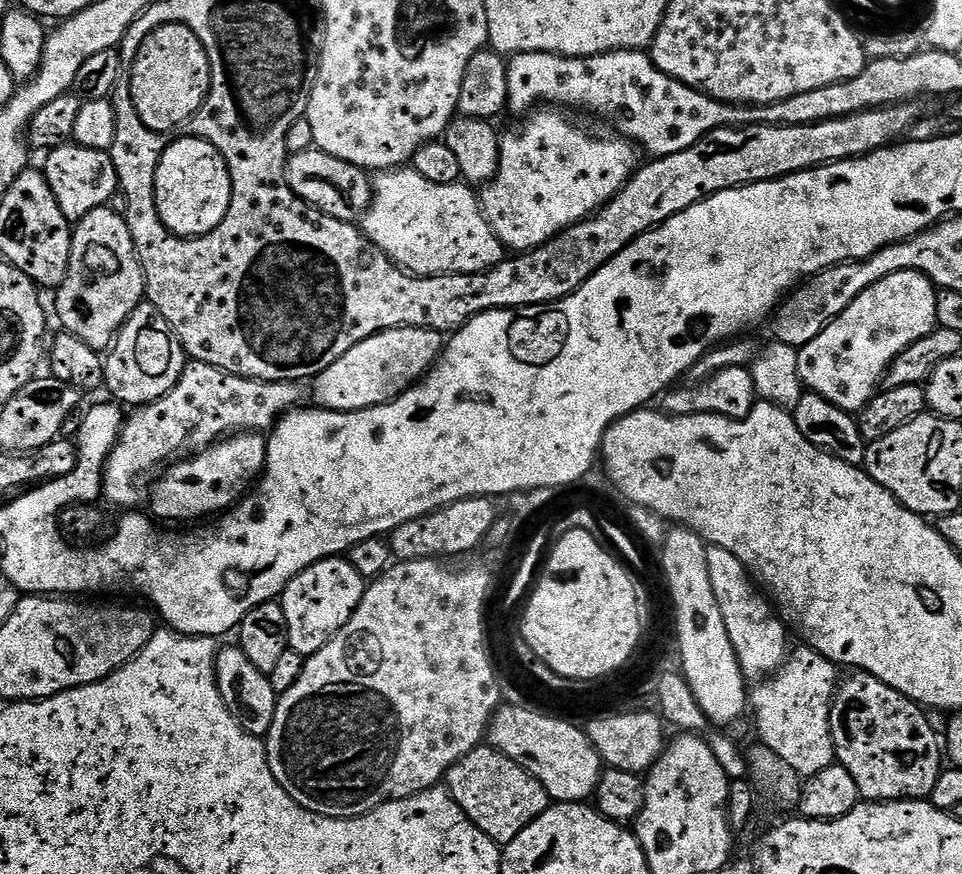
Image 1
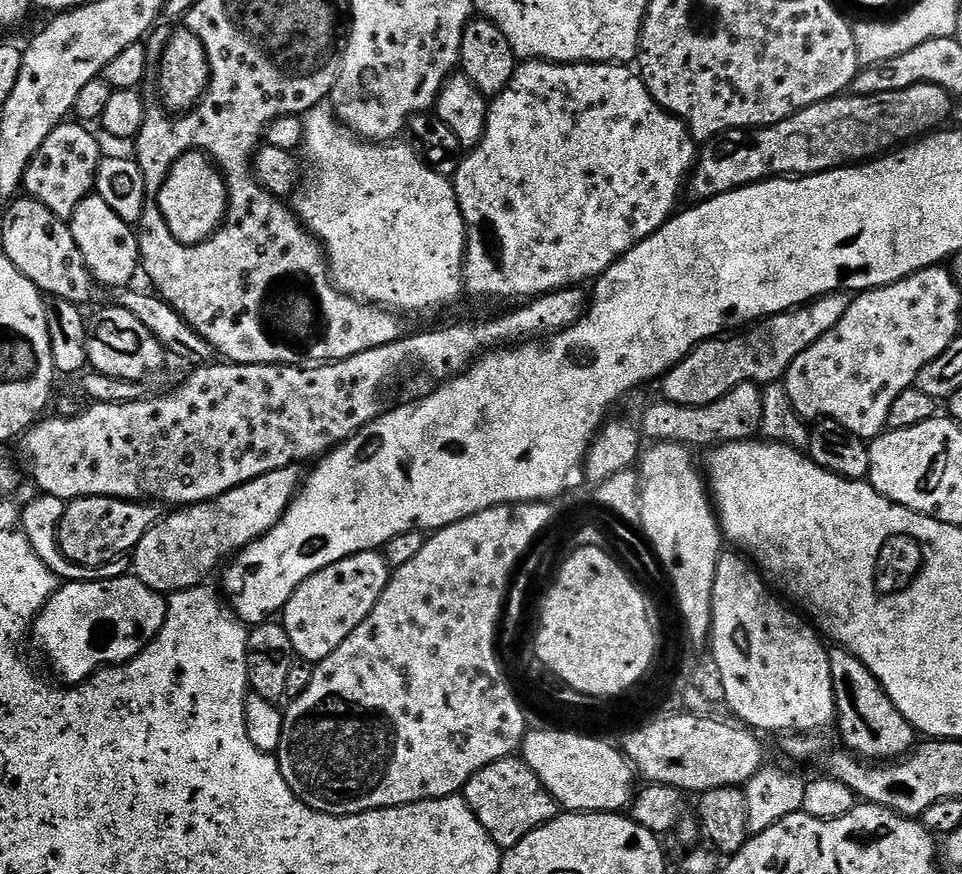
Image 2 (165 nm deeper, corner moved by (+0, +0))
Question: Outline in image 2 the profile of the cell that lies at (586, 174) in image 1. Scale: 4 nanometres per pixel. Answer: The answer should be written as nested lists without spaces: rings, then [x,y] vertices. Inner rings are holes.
[[[530,60],[521,63],[512,76],[512,81],[494,97],[488,106],[488,121],[482,134],[482,138],[477,142],[475,148],[471,149],[456,165],[456,175],[454,177],[454,187],[460,213],[464,219],[464,231],[466,239],[464,242],[464,270],[462,273],[463,283],[466,285],[466,292],[472,296],[489,296],[492,300],[516,300],[521,298],[535,298],[544,295],[546,292],[557,292],[560,288],[570,288],[583,285],[583,280],[589,282],[595,281],[604,271],[607,270],[614,261],[622,256],[628,255],[628,252],[636,244],[642,243],[647,236],[652,236],[659,230],[663,224],[667,224],[677,211],[676,203],[680,200],[680,187],[685,187],[686,177],[691,173],[698,155],[697,141],[693,140],[692,133],[688,131],[683,120],[672,115],[671,112],[665,112],[654,102],[654,98],[646,90],[644,81],[629,65],[626,64],[554,64],[547,60]]]

